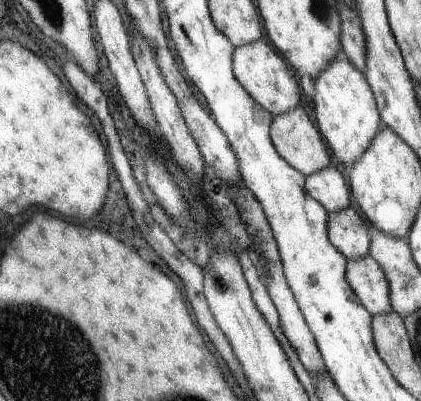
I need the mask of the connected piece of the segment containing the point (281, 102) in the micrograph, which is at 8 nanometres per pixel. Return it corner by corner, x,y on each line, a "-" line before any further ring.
259,39
256,42
235,47
233,58
232,65
237,80
244,85
253,99
263,108
268,109
274,117
297,107
301,98
299,80
295,78
293,70
287,66
287,62
265,40

